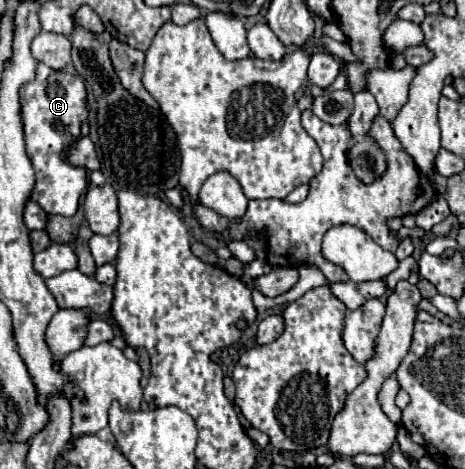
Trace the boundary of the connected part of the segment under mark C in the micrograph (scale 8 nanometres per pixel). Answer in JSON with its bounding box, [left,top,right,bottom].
[20,63,88,217]

